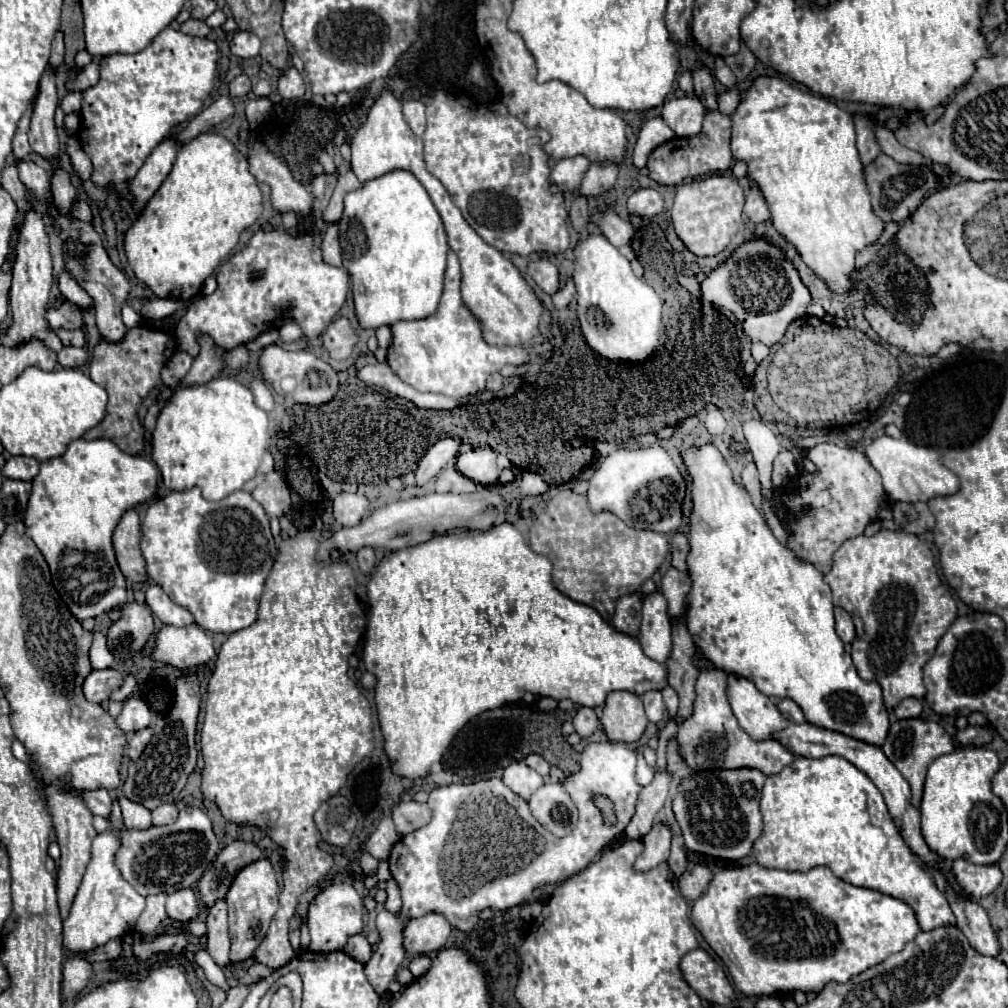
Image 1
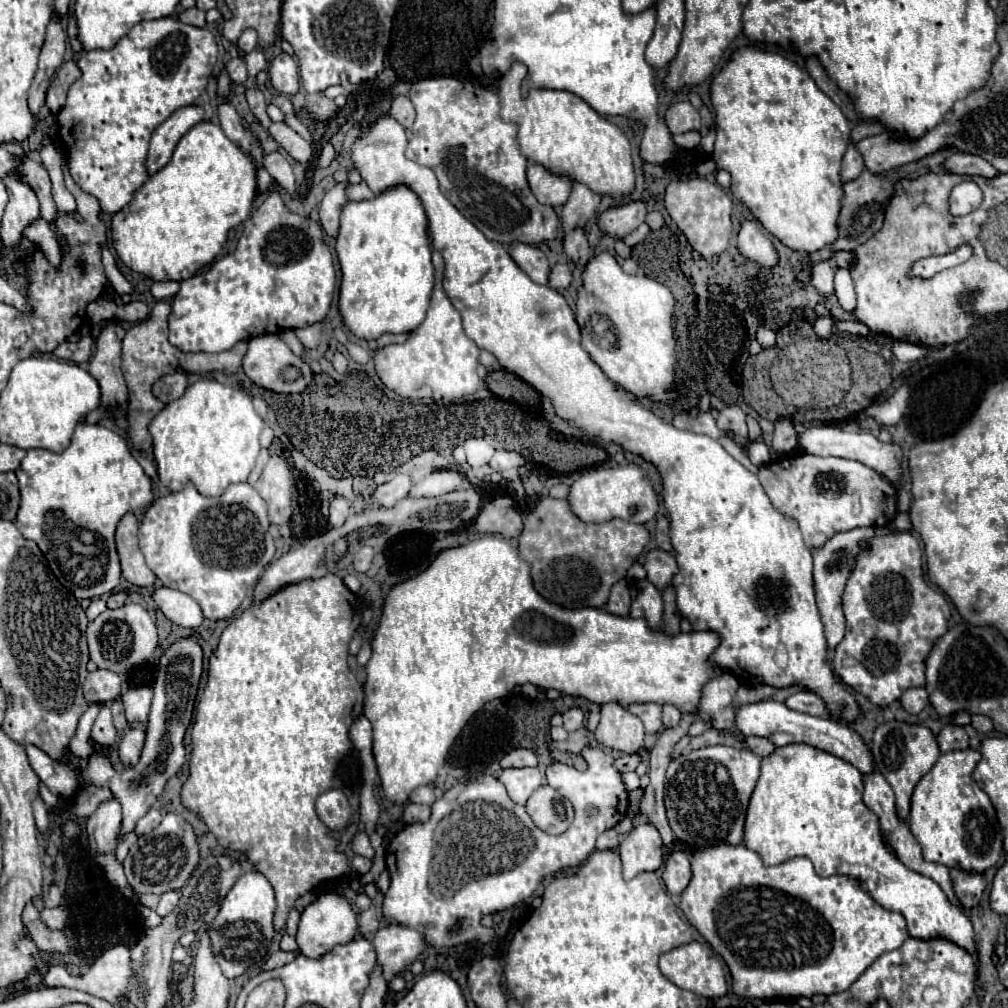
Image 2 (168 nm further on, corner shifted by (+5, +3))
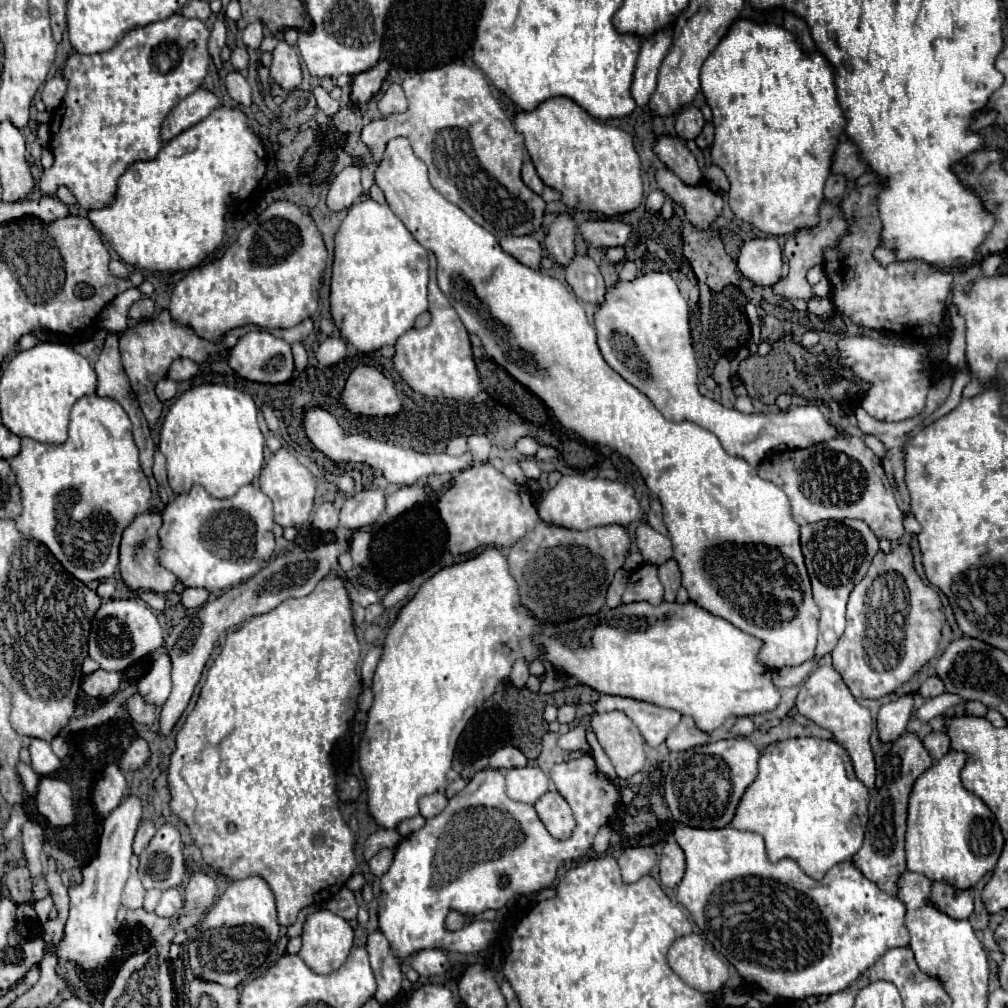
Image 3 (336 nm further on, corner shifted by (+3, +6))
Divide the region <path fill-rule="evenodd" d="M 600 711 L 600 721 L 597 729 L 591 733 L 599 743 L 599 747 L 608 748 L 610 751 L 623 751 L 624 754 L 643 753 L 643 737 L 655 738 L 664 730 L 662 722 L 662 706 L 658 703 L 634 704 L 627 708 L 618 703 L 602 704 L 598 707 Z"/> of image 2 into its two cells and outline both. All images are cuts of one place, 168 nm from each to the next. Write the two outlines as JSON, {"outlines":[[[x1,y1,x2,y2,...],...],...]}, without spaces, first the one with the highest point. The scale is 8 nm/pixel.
{"outlines":[[[618,703,602,704,598,707,600,711,600,721,597,729,591,733,591,737,595,737,599,743,599,747,608,748,610,751,623,751,624,754,639,754,643,753,643,737,647,739,647,734,641,719,635,715,629,714,625,706]],[[658,703,634,704,627,708,629,714,635,715,643,722,647,737,655,738,664,730,662,706]]]}

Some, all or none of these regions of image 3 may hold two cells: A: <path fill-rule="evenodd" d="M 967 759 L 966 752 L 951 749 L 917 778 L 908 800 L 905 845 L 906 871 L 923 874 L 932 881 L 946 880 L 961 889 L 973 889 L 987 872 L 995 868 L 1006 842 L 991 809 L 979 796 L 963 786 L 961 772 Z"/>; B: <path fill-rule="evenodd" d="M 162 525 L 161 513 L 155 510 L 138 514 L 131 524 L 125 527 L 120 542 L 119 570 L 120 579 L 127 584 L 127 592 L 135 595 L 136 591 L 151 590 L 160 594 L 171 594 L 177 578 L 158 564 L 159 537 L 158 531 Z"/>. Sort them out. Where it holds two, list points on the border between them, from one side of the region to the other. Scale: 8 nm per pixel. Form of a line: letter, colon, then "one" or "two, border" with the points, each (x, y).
A: one
B: one

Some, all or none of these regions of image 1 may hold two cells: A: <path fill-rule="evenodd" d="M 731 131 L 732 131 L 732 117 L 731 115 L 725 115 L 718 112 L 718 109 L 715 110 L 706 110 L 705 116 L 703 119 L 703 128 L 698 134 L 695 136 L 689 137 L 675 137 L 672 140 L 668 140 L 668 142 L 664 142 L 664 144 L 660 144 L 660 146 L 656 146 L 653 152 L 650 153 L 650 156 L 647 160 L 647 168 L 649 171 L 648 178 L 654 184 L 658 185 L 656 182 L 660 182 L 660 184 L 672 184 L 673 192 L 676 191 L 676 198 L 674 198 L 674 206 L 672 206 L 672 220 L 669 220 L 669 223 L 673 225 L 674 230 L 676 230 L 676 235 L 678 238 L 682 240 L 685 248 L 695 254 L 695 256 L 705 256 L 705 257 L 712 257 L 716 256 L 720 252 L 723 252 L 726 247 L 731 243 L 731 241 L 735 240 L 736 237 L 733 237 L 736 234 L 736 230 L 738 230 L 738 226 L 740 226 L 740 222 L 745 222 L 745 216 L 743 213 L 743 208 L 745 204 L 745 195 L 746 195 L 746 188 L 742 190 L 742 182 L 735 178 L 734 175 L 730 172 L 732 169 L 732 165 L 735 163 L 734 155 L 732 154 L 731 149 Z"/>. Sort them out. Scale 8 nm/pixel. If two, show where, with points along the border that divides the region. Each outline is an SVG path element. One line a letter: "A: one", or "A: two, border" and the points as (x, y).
A: two, border (729, 172), (709, 172), (688, 179), (673, 188)

